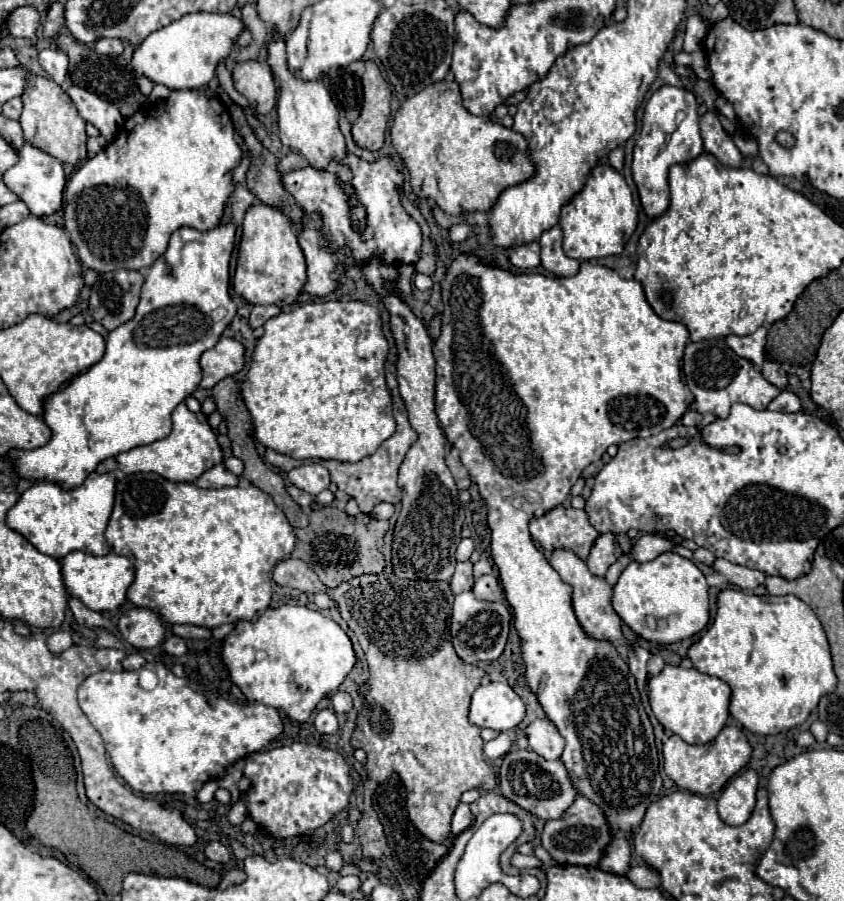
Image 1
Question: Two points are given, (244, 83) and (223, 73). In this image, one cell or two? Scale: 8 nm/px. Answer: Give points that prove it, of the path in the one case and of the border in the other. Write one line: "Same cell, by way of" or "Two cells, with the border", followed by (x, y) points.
Two cells, with the border (231, 71), (235, 89), (239, 93), (242, 93), (242, 96), (246, 97), (249, 107)

